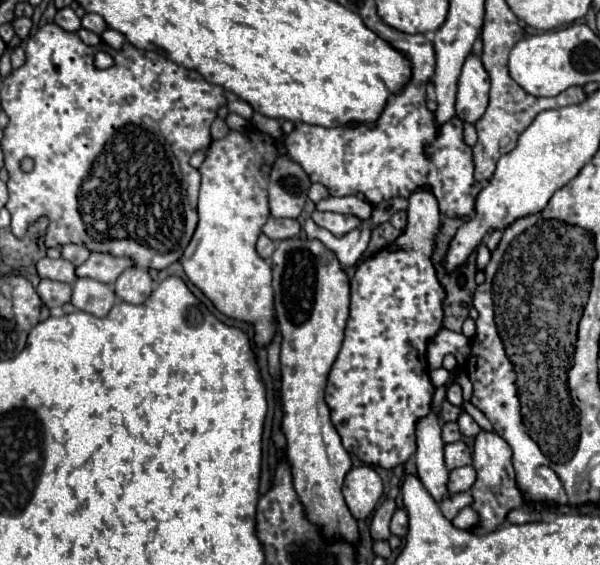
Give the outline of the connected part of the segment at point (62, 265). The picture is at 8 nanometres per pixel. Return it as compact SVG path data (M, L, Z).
M40 258L38 264L36 264L36 270L38 270L40 278L60 280L60 282L74 282L76 280L74 264L68 262L68 260L64 260L64 258L58 258L58 260Z

